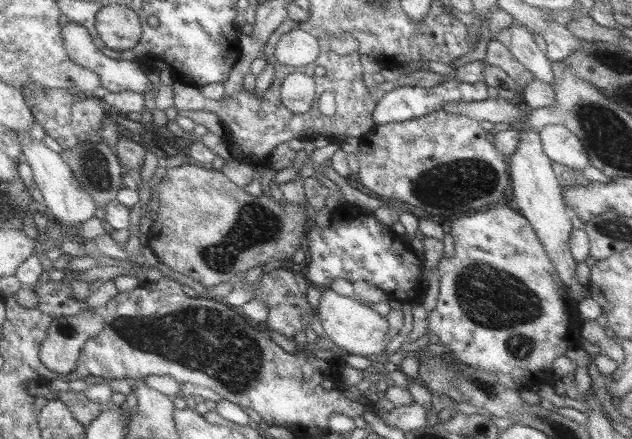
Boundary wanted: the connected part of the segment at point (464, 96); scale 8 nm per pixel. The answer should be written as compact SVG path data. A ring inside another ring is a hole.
M445 79L443 83L425 89L424 87L399 86L387 92L376 102L372 113L372 120L375 126L385 123L401 123L423 117L437 110L449 102L474 102L487 99L487 88L483 81L477 83L465 83L455 79Z

